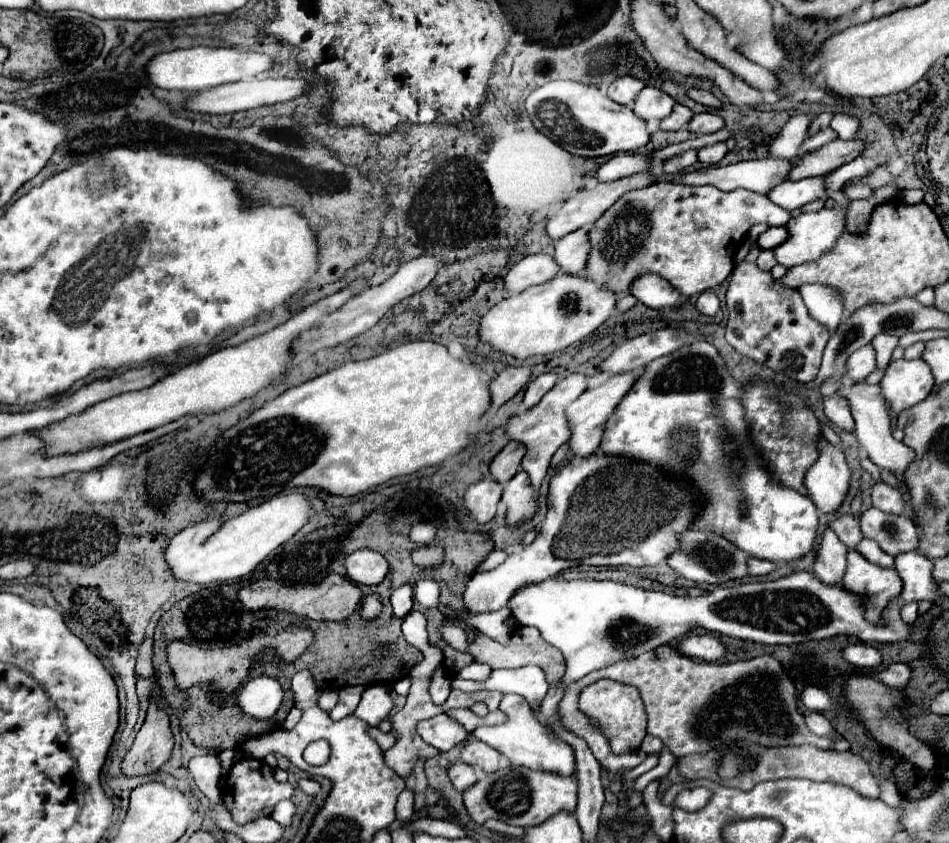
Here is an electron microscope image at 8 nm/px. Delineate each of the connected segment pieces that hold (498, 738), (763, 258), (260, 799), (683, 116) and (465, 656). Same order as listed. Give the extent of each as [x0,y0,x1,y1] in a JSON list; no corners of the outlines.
[[475,694,575,776],[757,250,777,272],[223,758,293,824],[659,104,693,130],[443,640,473,674]]

